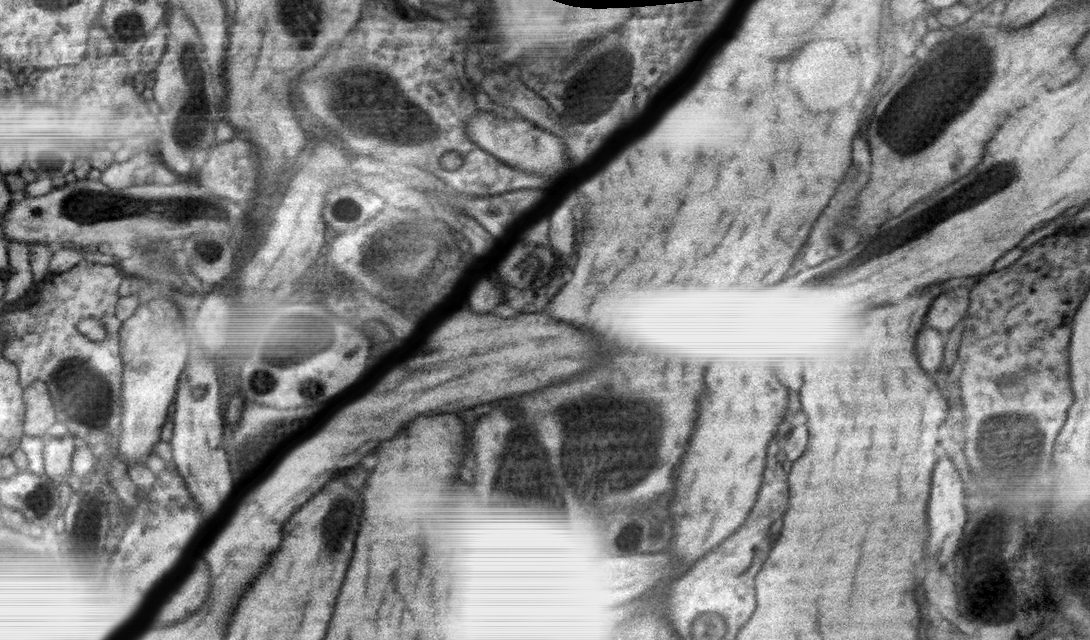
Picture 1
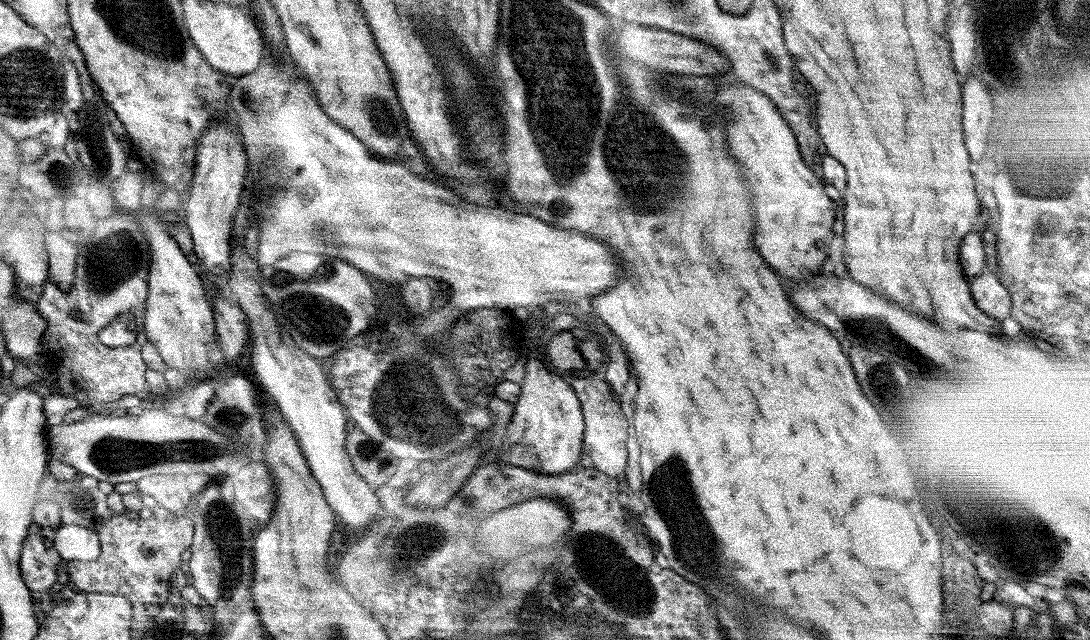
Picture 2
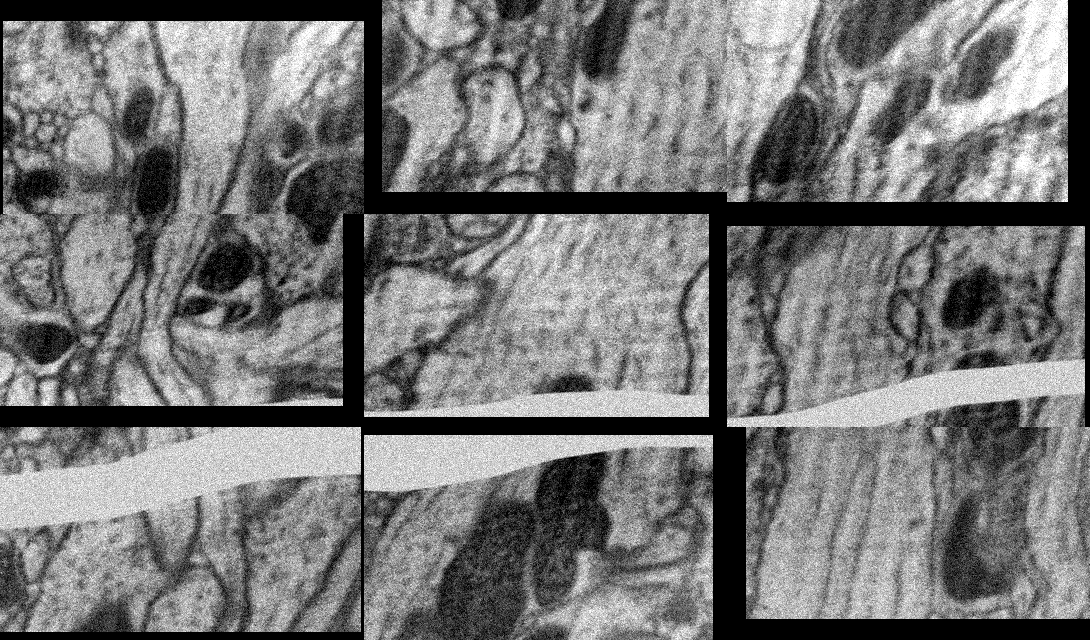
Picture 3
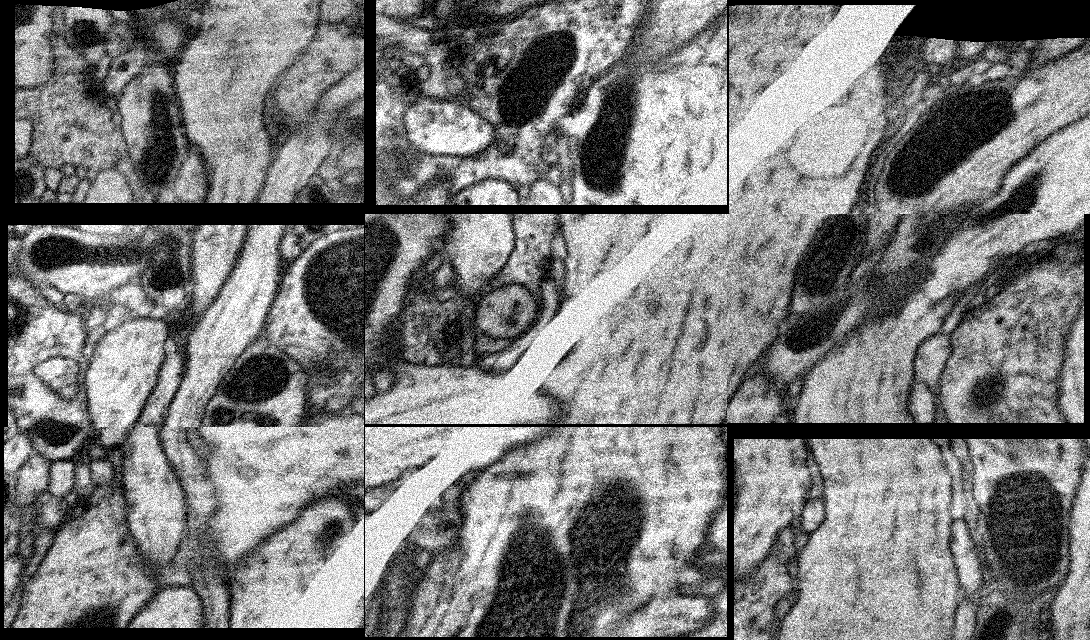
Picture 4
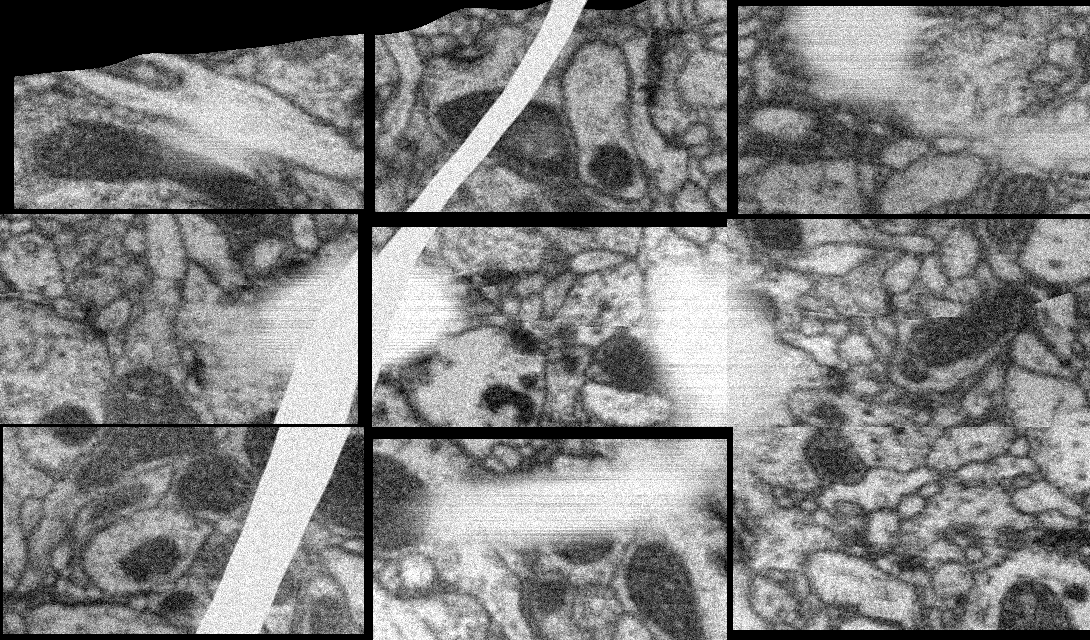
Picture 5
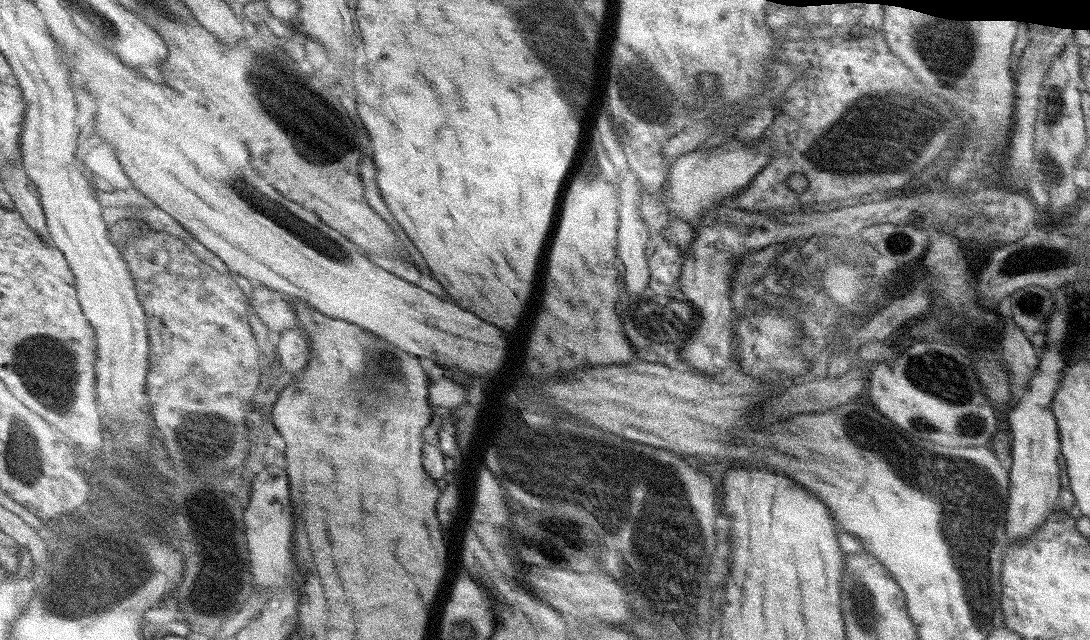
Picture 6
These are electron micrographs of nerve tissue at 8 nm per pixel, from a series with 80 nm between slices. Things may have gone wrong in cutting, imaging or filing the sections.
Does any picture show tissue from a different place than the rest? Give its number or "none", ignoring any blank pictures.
5

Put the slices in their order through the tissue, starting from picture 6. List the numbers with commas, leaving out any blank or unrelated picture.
6, 1, 2, 4, 3

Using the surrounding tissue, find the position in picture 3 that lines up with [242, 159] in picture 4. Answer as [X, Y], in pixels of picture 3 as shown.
[220, 100]

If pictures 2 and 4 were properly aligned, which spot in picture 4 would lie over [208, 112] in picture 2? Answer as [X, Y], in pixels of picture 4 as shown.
[142, 551]

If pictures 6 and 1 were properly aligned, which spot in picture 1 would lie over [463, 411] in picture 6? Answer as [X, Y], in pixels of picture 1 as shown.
[768, 386]

